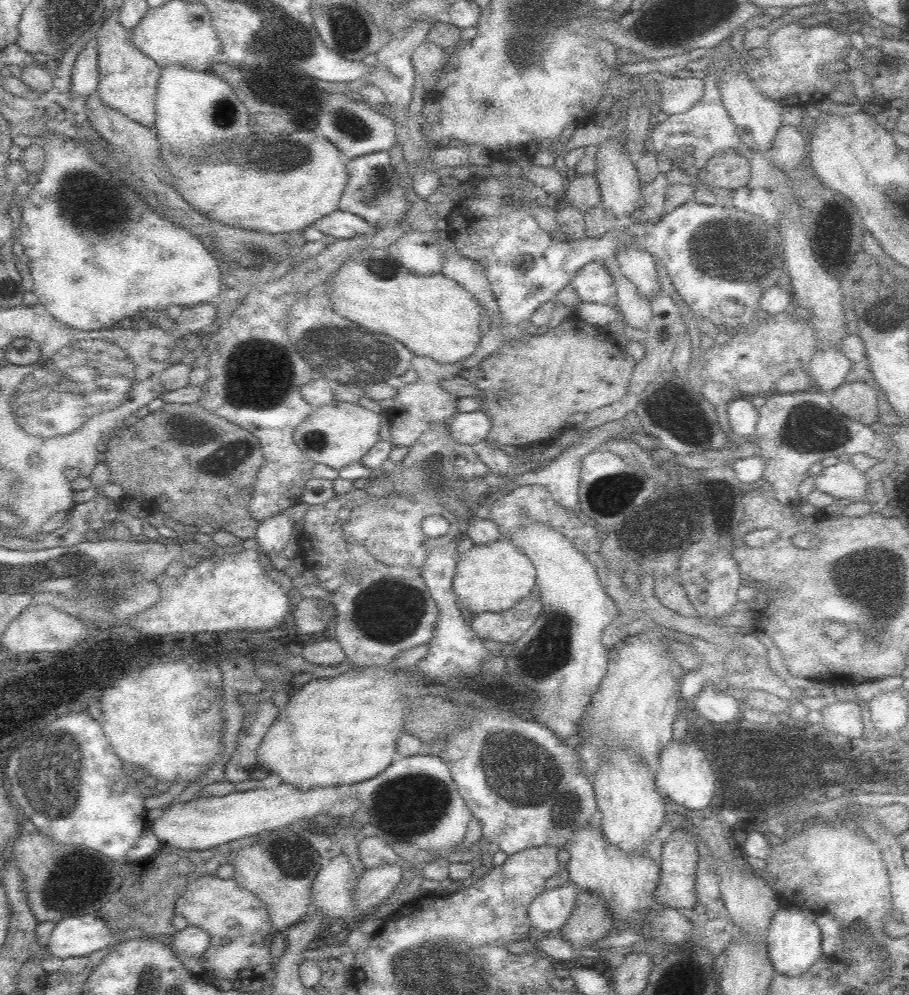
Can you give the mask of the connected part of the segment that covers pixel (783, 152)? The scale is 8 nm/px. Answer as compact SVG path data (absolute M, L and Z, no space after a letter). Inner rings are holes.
M782 126L768 154L776 170L782 174L790 174L796 166L800 166L808 158L806 140L800 132L800 126Z

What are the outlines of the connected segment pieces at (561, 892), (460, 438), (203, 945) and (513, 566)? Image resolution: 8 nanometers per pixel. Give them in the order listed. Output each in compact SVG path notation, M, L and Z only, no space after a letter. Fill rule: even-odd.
M550 884L550 888L546 888L540 896L536 896L530 906L528 916L532 928L538 928L546 934L556 934L558 930L562 930L576 906L578 892L580 890L574 884L564 886Z
M480 410L466 412L466 414L458 412L448 424L448 432L452 434L452 440L456 440L458 444L468 444L468 446L486 442L490 430L492 430L490 416Z
M186 926L184 930L176 932L170 938L170 946L174 948L174 952L178 954L178 958L190 960L190 958L200 958L206 954L208 946L210 946L210 934L204 932L202 928L194 928L194 926Z
M472 516L470 526L464 526L464 532L466 528L468 534L464 536L474 542L474 548L460 552L460 560L454 576L454 592L458 594L462 606L466 606L474 616L476 614L480 616L482 612L500 614L512 610L512 606L516 606L520 600L536 592L534 566L508 538L500 536L500 528L494 520L480 520Z

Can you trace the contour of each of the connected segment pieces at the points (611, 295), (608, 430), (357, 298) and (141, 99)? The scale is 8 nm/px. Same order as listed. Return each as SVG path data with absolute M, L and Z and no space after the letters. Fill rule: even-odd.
M590 262L582 266L570 286L576 290L578 300L582 302L608 304L612 308L618 308L618 292L604 264Z
M624 418L618 420L618 422L608 422L608 424L602 424L600 428L594 428L592 432L588 432L588 436L584 436L580 442L576 442L574 446L570 448L564 448L562 454L550 462L546 462L540 470L518 470L516 478L510 480L512 484L516 486L546 486L552 494L552 498L556 500L558 506L564 506L564 508L570 508L574 512L580 512L576 510L576 506L580 504L580 470L582 470L582 458L588 456L590 452L596 452L596 448L600 448L600 444L610 438L610 436L616 436L624 426Z
M366 248L342 264L330 282L332 304L340 316L402 342L416 356L456 364L472 356L482 340L480 322L486 310L456 280L440 274L420 276L398 264L388 250Z
M114 18L104 20L104 26L100 28L96 42L98 42L98 72L100 72L98 94L102 106L116 110L118 114L124 114L128 120L138 122L144 128L156 128L158 118L154 106L162 68L158 68L158 64L152 58L148 58L132 44L128 28L124 28Z

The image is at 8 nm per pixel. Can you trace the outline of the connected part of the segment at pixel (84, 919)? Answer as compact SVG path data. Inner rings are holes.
M72 916L60 920L50 936L48 950L50 954L66 960L76 956L92 956L114 942L114 934L108 924L98 916Z

